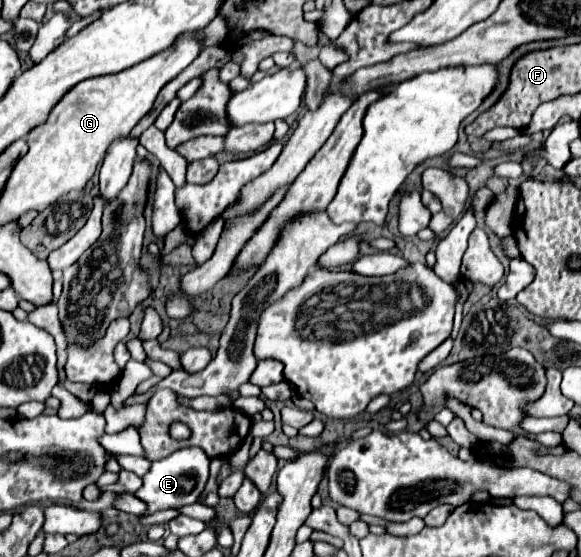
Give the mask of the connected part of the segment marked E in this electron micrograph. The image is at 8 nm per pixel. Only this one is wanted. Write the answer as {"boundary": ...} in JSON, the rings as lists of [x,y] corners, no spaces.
{"boundary":[[[182,448],[182,450],[176,450],[174,454],[166,456],[164,460],[152,462],[150,470],[142,478],[140,490],[134,492],[134,496],[146,504],[146,512],[142,512],[140,516],[150,516],[160,510],[182,508],[182,506],[198,502],[198,498],[208,482],[208,476],[210,476],[210,460],[202,452],[202,448]]]}

